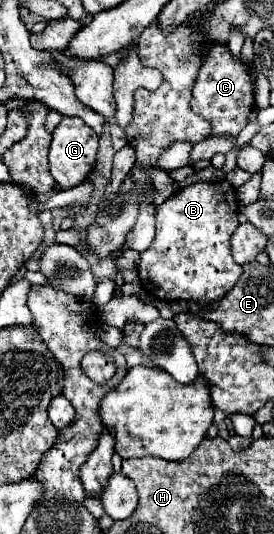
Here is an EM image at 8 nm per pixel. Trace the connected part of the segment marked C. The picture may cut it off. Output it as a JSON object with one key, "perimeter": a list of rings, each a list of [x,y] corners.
{"perimeter":[[[204,43],[202,53],[204,53],[204,63],[194,81],[190,107],[196,115],[210,121],[212,135],[236,137],[248,125],[248,115],[256,105],[254,101],[256,69],[244,59],[234,57],[226,43]]]}

